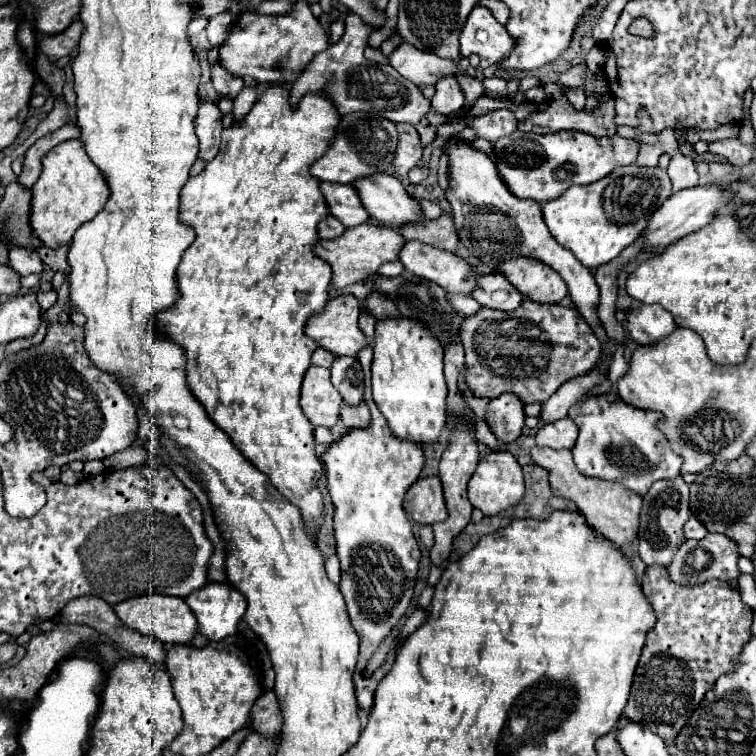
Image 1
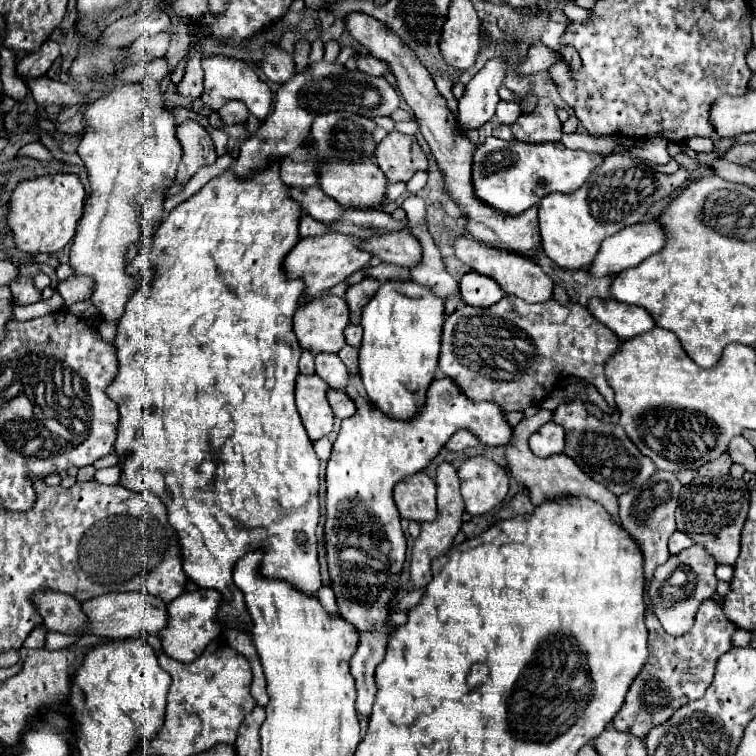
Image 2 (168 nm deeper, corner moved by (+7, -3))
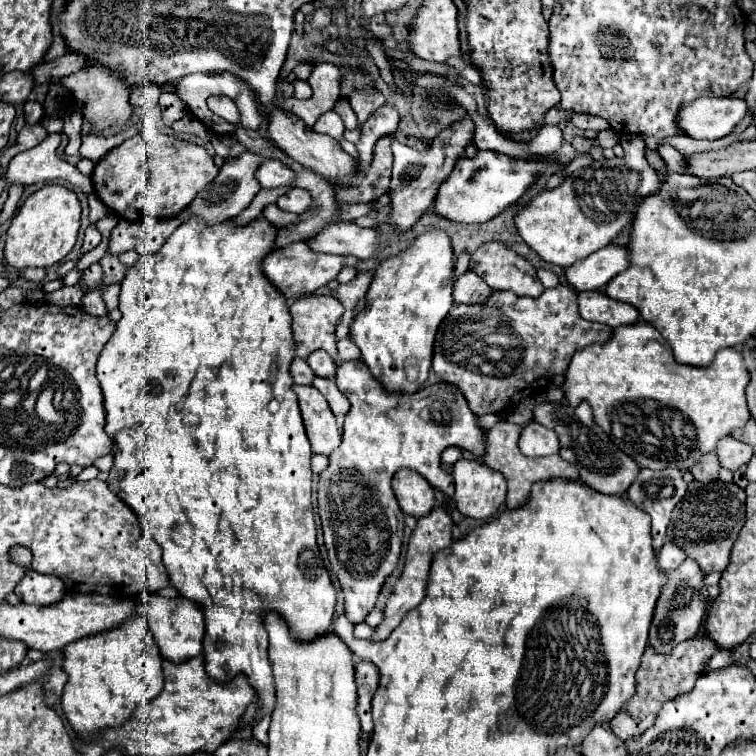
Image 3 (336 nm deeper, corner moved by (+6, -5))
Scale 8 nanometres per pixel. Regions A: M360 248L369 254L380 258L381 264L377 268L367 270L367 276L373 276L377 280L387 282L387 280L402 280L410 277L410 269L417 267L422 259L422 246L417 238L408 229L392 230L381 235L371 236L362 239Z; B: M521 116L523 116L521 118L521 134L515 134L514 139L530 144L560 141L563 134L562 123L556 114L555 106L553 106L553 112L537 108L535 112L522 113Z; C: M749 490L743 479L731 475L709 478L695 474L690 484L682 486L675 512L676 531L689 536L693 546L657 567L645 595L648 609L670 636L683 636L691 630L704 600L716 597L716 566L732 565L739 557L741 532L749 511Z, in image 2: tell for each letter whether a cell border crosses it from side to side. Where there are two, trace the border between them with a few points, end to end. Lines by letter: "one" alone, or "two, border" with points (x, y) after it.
A: two, border (381, 263), (387, 262), (409, 269)
B: one
C: two, border (693, 543), (698, 543), (718, 564)

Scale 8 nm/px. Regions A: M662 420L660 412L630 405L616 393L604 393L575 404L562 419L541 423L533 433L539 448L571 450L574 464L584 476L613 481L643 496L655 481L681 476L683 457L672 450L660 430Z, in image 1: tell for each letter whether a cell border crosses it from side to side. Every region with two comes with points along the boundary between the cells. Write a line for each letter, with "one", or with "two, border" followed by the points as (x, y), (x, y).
A: two, border (567, 416), (573, 420), (577, 432), (571, 450)

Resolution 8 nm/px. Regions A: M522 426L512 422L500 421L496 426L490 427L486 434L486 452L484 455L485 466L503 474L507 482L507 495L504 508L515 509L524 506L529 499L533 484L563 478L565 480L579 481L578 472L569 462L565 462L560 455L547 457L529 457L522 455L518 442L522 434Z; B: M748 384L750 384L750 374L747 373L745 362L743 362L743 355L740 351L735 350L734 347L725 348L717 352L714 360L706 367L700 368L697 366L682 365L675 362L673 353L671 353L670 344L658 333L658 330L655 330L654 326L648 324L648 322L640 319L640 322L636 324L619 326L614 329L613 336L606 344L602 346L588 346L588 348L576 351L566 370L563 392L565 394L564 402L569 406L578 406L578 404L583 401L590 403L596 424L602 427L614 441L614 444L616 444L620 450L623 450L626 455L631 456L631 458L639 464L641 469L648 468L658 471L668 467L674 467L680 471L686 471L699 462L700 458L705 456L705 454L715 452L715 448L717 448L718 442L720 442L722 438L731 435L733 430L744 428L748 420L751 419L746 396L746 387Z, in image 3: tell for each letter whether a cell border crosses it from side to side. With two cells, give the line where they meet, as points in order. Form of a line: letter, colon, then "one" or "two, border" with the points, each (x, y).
A: one
B: one

